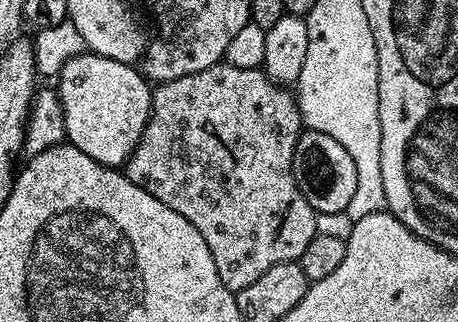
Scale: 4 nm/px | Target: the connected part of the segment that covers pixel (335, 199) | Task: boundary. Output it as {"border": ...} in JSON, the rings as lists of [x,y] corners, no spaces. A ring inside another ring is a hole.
{"border":[[[302,131],[299,142],[295,142],[293,173],[303,198],[307,198],[316,213],[344,212],[355,195],[355,162],[351,154],[347,154],[347,150],[343,150],[343,146],[331,138],[331,134]]]}

